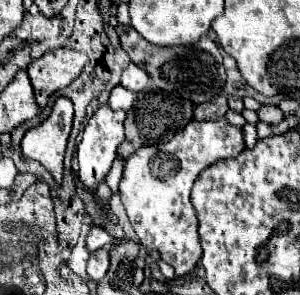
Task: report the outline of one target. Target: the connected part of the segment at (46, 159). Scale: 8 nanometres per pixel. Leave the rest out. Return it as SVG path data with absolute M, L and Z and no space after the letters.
M57 98L49 118L29 130L21 142L23 154L45 166L57 184L63 180L63 158L73 126L73 104L69 98Z

